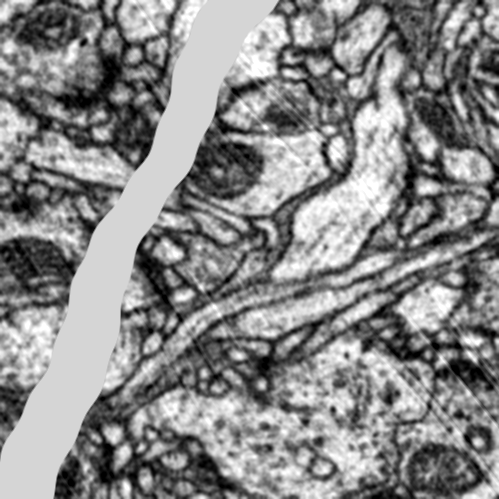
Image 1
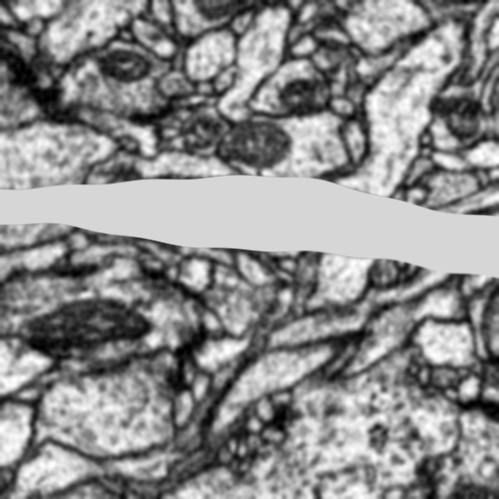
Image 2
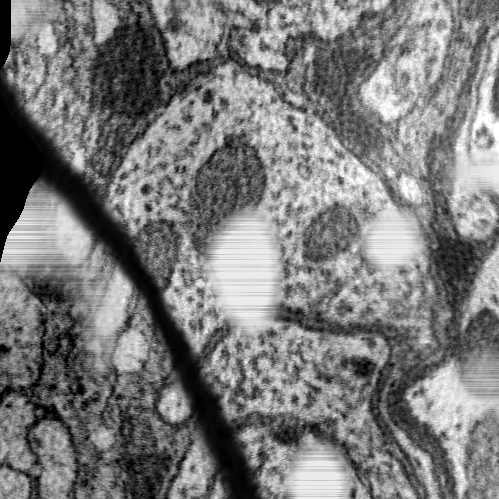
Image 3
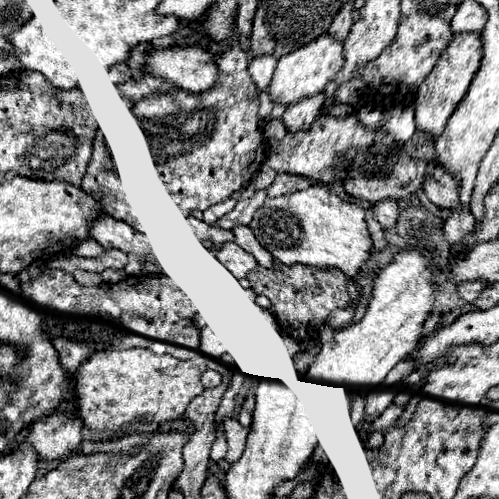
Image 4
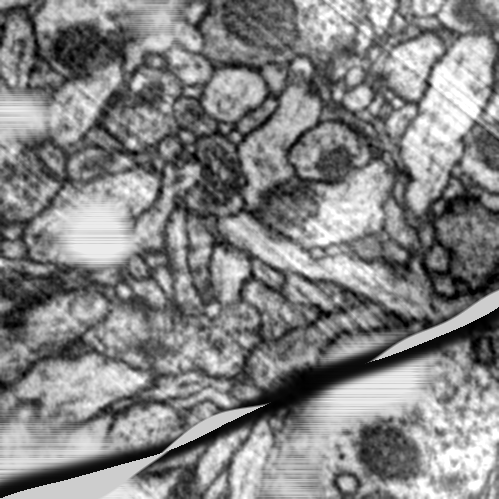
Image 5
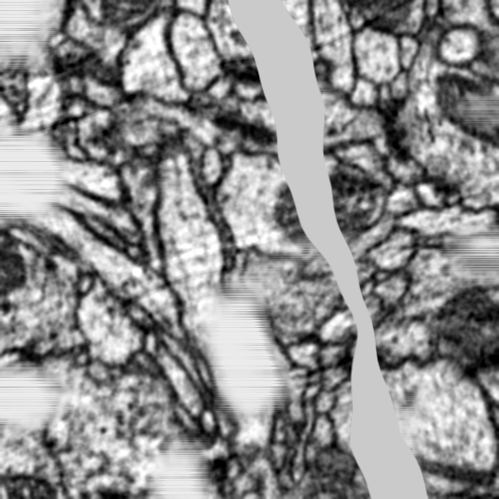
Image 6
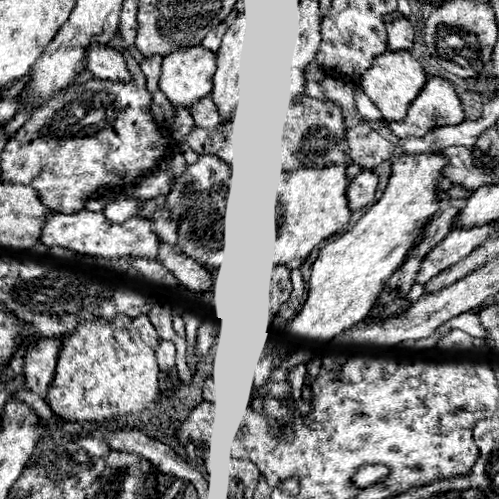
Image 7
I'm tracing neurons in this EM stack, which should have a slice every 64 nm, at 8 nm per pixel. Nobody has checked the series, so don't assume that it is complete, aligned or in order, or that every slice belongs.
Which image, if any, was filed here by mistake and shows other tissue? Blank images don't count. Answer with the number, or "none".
3

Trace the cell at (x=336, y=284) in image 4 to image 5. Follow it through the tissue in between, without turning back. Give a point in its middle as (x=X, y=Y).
(x=277, y=316)

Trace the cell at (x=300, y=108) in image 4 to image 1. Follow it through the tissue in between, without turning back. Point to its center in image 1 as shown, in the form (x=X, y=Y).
(x=156, y=52)

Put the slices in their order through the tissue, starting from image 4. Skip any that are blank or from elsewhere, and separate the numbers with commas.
4, 6, 7, 1, 2, 5

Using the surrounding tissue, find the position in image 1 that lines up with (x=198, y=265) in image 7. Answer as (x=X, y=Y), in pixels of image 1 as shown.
(x=206, y=209)

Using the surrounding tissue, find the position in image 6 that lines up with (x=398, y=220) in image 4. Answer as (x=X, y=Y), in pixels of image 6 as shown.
(x=203, y=168)

